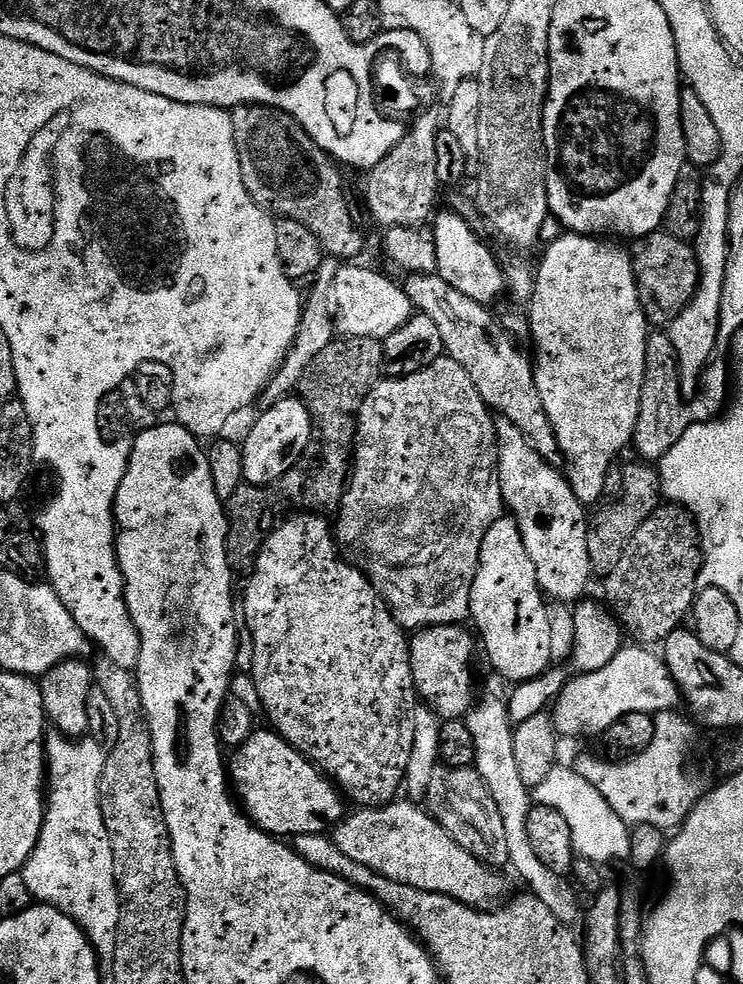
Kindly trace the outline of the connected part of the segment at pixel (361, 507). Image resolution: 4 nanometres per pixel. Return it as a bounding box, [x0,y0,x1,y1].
[334,358,505,630]

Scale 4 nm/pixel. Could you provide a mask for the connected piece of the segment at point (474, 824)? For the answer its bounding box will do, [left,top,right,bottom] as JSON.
[426,766,508,866]

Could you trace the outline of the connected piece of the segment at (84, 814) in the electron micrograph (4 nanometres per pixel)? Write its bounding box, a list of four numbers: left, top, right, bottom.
[22,734,122,965]

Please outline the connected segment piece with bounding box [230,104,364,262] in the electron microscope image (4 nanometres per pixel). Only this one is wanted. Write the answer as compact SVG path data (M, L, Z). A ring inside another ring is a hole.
M243 104L231 109L230 115L242 178L252 201L273 217L302 222L329 257L344 260L340 262L355 261L352 259L364 248L364 236L344 193L344 180L336 161L318 147L290 114L261 104Z

